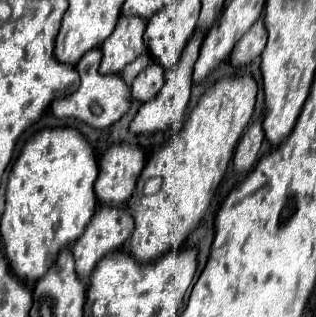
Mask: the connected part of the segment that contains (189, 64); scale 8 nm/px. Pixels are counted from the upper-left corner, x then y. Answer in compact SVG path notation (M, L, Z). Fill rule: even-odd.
M194 33L192 39L188 41L186 49L180 55L180 63L174 69L166 71L166 75L164 75L166 83L160 89L160 93L152 101L140 105L138 113L130 121L130 133L134 133L134 135L154 135L154 133L162 133L162 131L174 129L178 123L184 121L186 107L188 107L188 101L190 101L190 91L192 91L192 69L194 69L194 63L198 59L200 45L202 45L202 35Z

